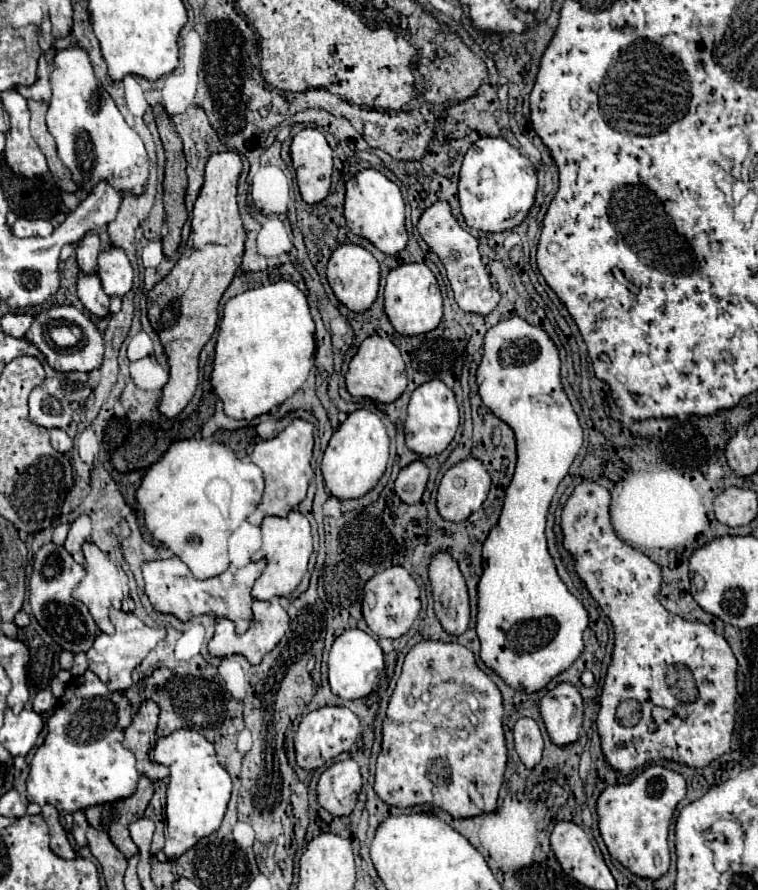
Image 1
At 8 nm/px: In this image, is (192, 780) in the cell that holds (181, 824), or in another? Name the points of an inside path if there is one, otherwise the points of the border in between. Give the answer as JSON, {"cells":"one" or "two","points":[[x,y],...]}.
{"cells":"one","points":[[188,802]]}

